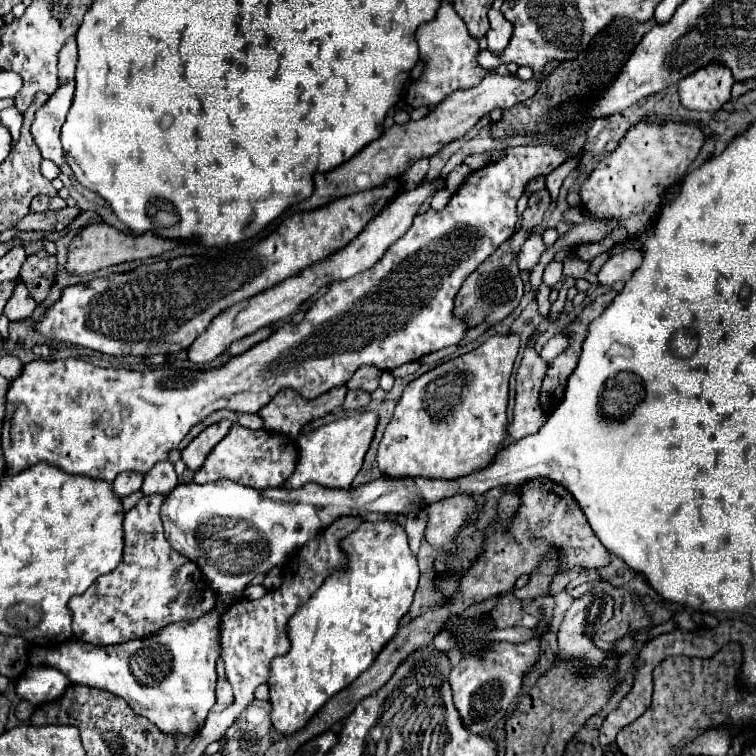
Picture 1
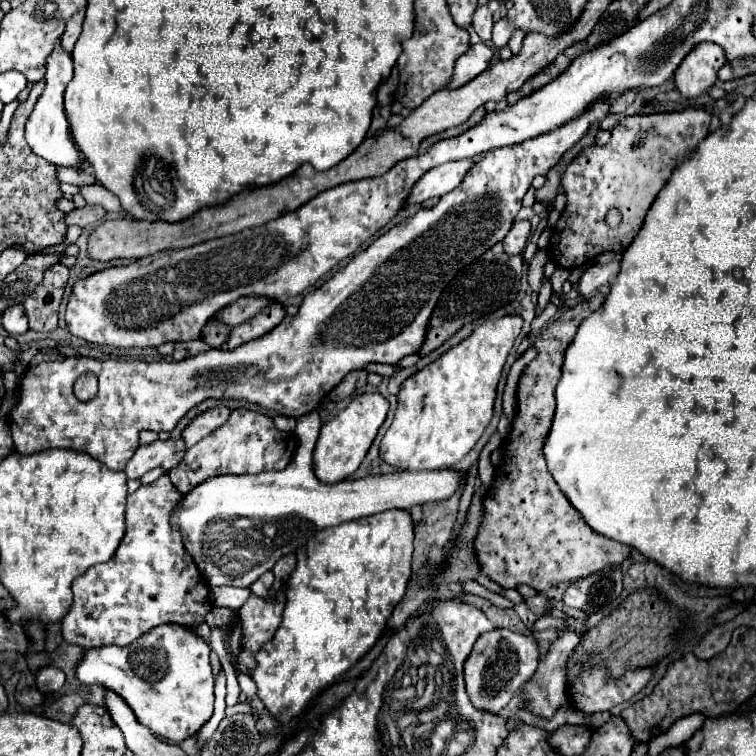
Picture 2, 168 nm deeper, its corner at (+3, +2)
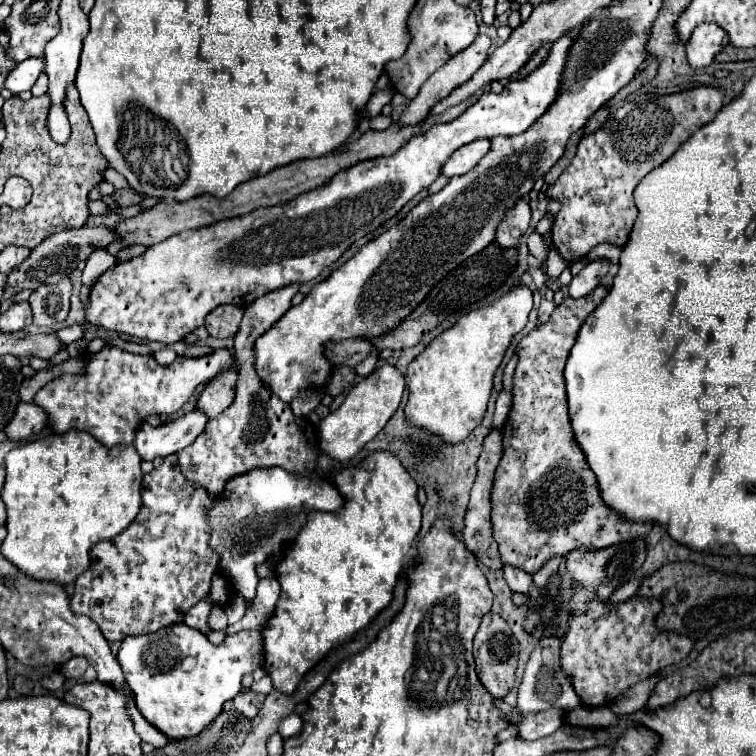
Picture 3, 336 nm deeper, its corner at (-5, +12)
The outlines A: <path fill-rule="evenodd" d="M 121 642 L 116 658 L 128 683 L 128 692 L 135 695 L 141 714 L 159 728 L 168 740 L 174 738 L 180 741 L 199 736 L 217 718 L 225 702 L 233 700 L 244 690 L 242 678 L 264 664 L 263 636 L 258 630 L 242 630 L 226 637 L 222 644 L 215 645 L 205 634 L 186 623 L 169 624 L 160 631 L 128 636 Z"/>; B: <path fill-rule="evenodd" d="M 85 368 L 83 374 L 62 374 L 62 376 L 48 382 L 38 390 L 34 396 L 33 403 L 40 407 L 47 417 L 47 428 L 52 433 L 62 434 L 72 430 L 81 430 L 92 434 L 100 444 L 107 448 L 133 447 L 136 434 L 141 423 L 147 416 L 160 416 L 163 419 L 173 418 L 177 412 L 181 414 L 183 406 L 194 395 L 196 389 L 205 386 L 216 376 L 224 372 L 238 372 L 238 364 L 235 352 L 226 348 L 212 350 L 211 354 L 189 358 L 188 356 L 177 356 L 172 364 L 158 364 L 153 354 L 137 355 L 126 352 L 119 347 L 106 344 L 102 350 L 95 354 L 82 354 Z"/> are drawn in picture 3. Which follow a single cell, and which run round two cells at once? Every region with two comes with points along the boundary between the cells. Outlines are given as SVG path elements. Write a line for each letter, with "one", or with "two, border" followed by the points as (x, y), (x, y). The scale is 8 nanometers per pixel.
A: one
B: one

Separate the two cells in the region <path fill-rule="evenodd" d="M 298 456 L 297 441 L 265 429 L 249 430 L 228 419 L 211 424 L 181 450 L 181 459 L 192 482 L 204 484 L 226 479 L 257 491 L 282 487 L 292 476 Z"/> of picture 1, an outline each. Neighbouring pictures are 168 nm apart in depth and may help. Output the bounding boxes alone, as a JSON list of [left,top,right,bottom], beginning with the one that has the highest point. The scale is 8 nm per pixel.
[[181,419,232,476],[190,423,298,491]]

